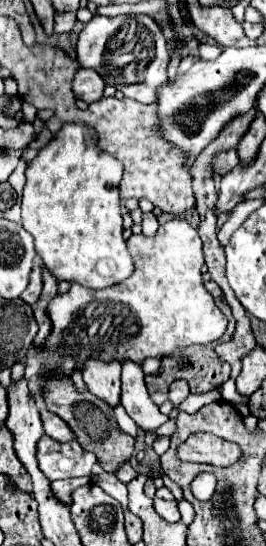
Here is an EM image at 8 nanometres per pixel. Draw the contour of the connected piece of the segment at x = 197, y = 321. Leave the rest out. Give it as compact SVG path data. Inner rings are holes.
M171 220L159 226L155 236L133 234L127 240L129 252L135 256L135 272L123 284L105 288L105 290L89 290L77 284L71 284L67 294L55 296L47 308L47 316L51 320L51 334L43 342L41 348L33 348L33 352L25 358L25 378L29 384L31 396L43 394L43 380L59 374L71 378L77 368L85 368L89 358L97 358L101 362L125 362L131 360L135 364L143 364L145 358L167 358L175 350L183 350L191 344L215 342L225 334L227 318L215 306L211 294L203 286L201 268L203 260L203 242L199 232L189 226L185 220ZM87 338L89 344L81 346L81 340Z

